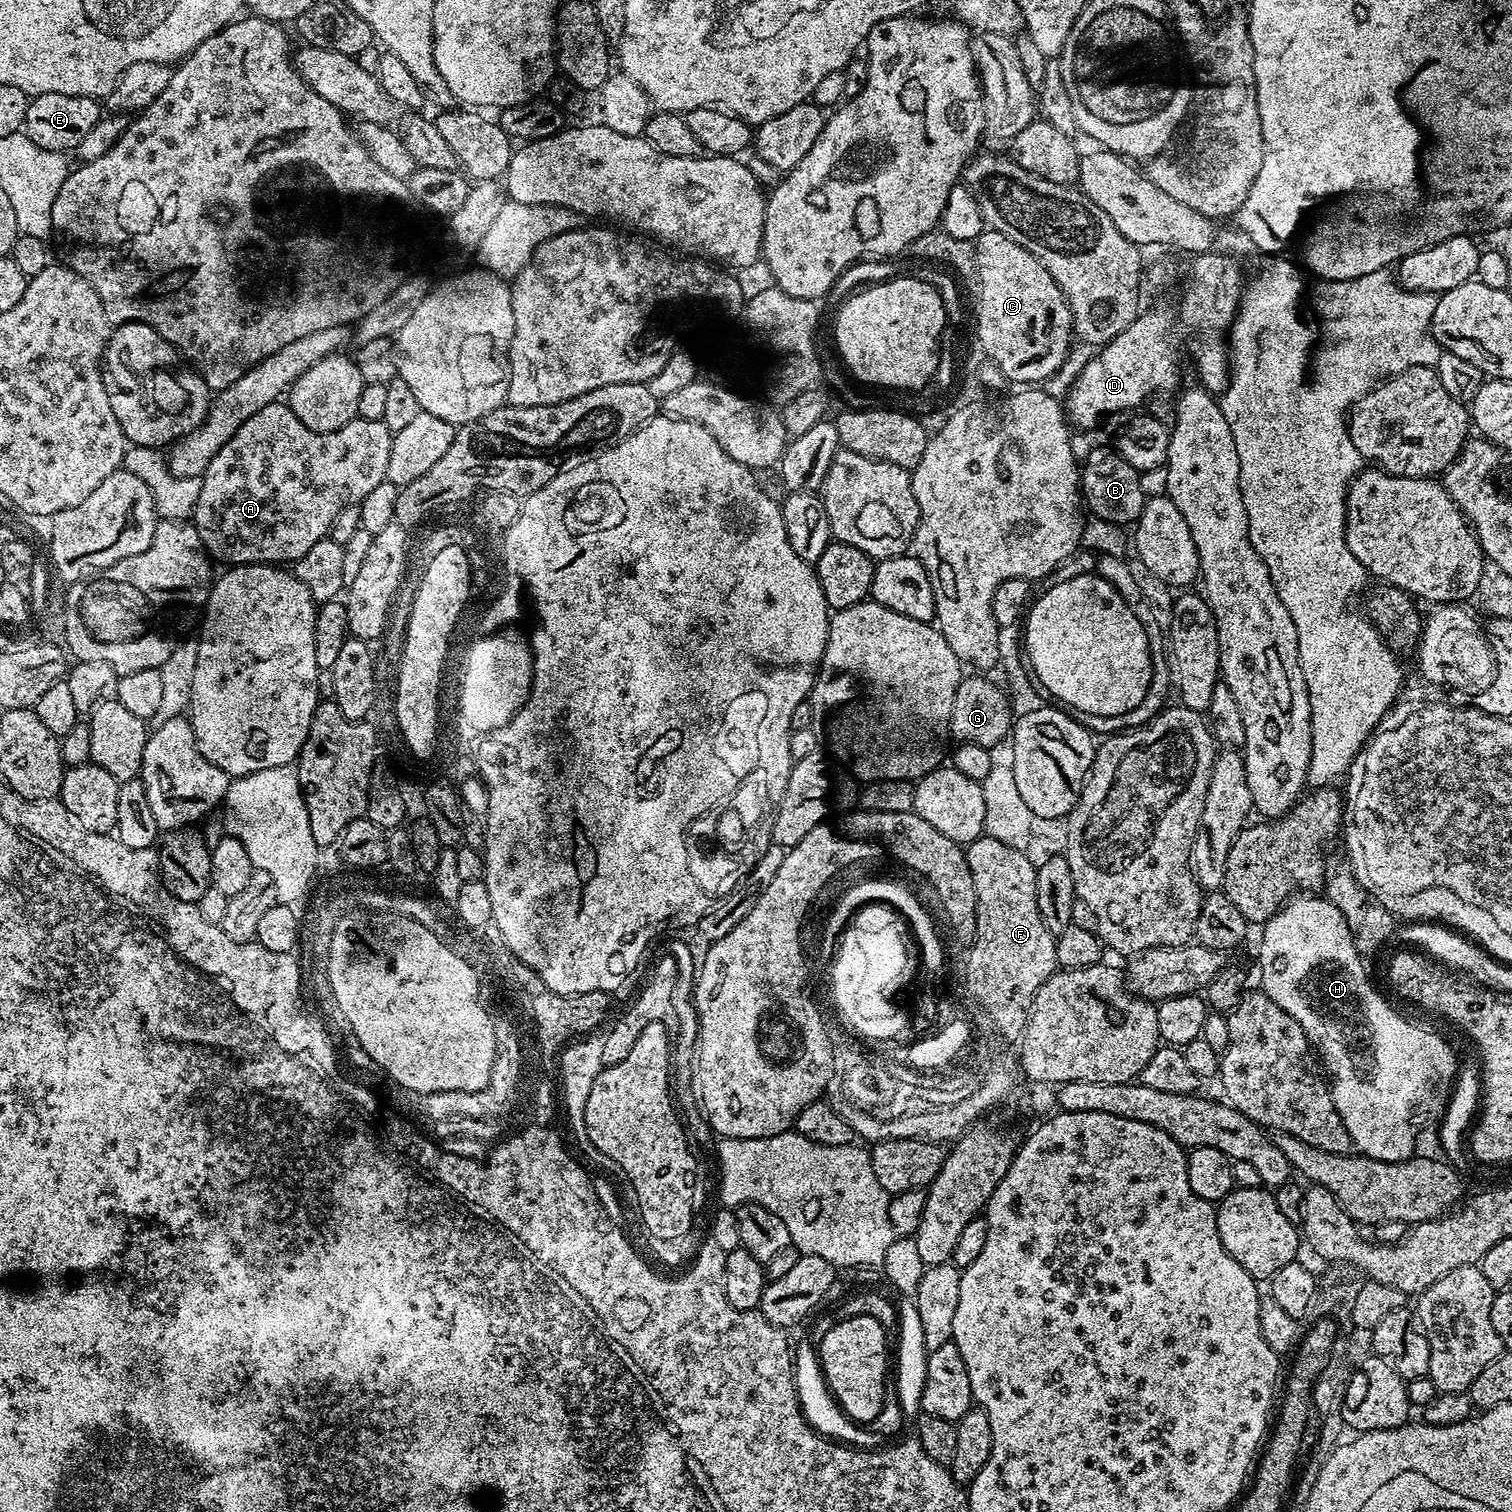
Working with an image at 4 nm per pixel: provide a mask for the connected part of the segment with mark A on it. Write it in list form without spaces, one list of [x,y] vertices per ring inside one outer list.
[[[287,403],[262,406],[262,410],[258,410],[254,418],[246,418],[238,434],[210,458],[210,466],[206,466],[200,480],[198,502],[190,520],[196,525],[205,552],[213,561],[221,560],[224,566],[288,566],[300,560],[314,542],[331,533],[334,518],[338,518],[346,506],[359,505],[374,486],[385,480],[392,433],[383,420],[359,418],[333,432],[315,432],[302,426]]]

